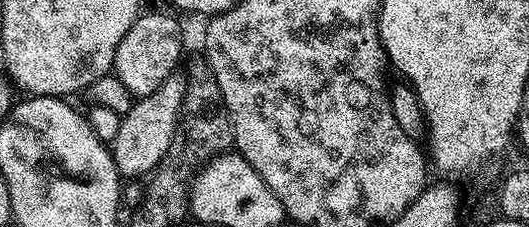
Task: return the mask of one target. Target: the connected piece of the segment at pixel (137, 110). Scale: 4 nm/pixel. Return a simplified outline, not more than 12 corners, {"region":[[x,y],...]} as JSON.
{"region":[[184,84],[133,100],[110,152],[121,178],[151,174],[177,136]]}

